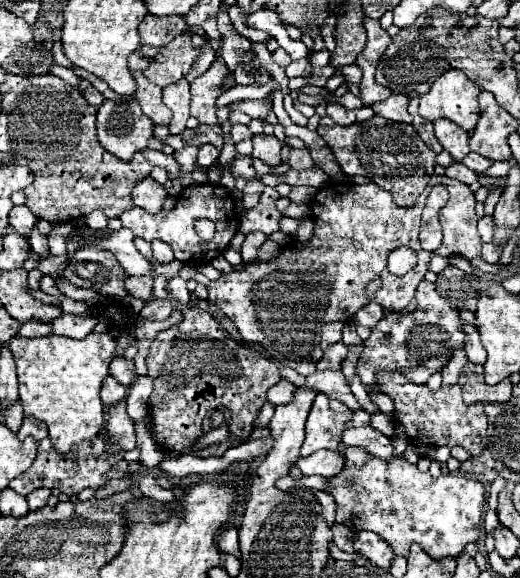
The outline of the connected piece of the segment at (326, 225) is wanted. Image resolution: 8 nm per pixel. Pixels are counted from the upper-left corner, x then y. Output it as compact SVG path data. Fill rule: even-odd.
M434 174L418 196L418 202L410 208L398 206L390 192L376 184L332 184L312 198L312 218L314 236L310 242L292 242L278 258L248 264L232 274L222 274L208 284L208 300L232 318L246 342L260 344L270 354L268 358L278 360L280 366L290 366L304 376L314 374L316 364L322 358L322 348L316 340L322 326L332 320L348 320L364 308L368 298L362 296L362 288L376 274L382 276L378 304L382 308L394 308L390 312L402 312L414 298L420 280L424 280L432 256L462 254L468 260L474 260L480 258L482 250L482 240L476 230L478 214L474 192L466 184L448 176ZM436 184L448 186L450 200L440 210L444 232L442 246L436 252L426 252L420 248L418 240L420 216L430 188ZM400 246L408 246L418 254L418 264L404 276L396 276L386 268L388 254Z

